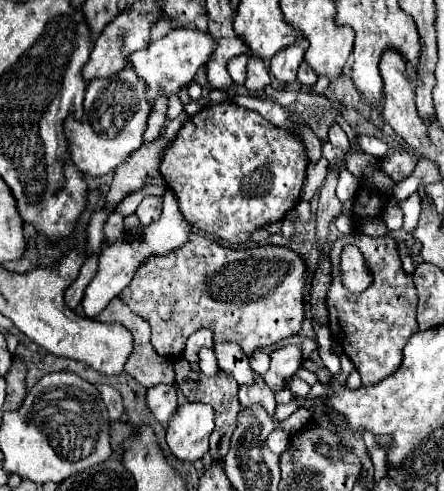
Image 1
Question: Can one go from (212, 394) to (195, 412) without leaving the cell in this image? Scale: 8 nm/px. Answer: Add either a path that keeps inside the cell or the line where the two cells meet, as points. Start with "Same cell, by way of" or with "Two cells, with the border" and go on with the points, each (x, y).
Two cells, with the border (189, 402), (211, 405), (211, 408), (214, 408), (215, 411), (215, 429), (214, 431), (212, 431), (212, 436), (209, 440), (209, 451), (205, 459)

